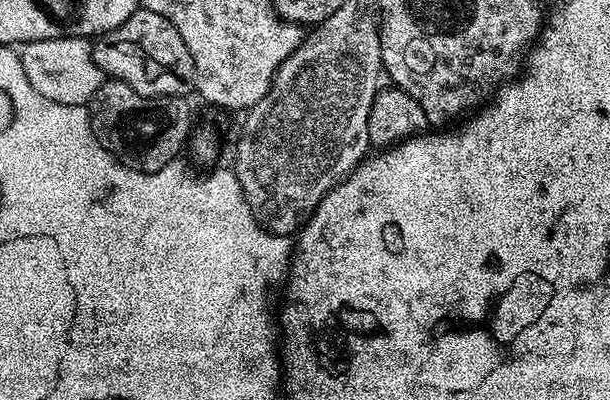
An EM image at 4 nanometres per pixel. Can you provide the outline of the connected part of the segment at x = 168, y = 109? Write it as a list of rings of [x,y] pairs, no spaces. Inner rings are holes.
[[[116,80],[104,81],[101,88],[91,98],[89,113],[91,115],[91,127],[96,140],[101,143],[110,154],[118,158],[119,163],[134,170],[140,170],[148,174],[165,168],[165,164],[176,161],[180,157],[179,149],[184,149],[189,135],[192,133],[191,106],[186,97],[157,97],[139,95],[129,86]]]

